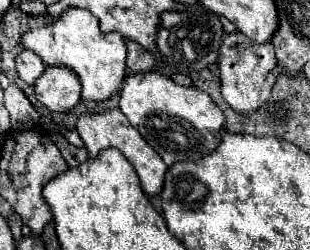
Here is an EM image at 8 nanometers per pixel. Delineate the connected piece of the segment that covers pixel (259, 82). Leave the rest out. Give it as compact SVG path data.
M225 33L219 47L219 73L221 73L221 93L223 99L229 103L231 109L237 113L253 113L257 107L261 107L271 93L271 87L275 85L275 51L271 43L253 43L249 37L241 33Z

